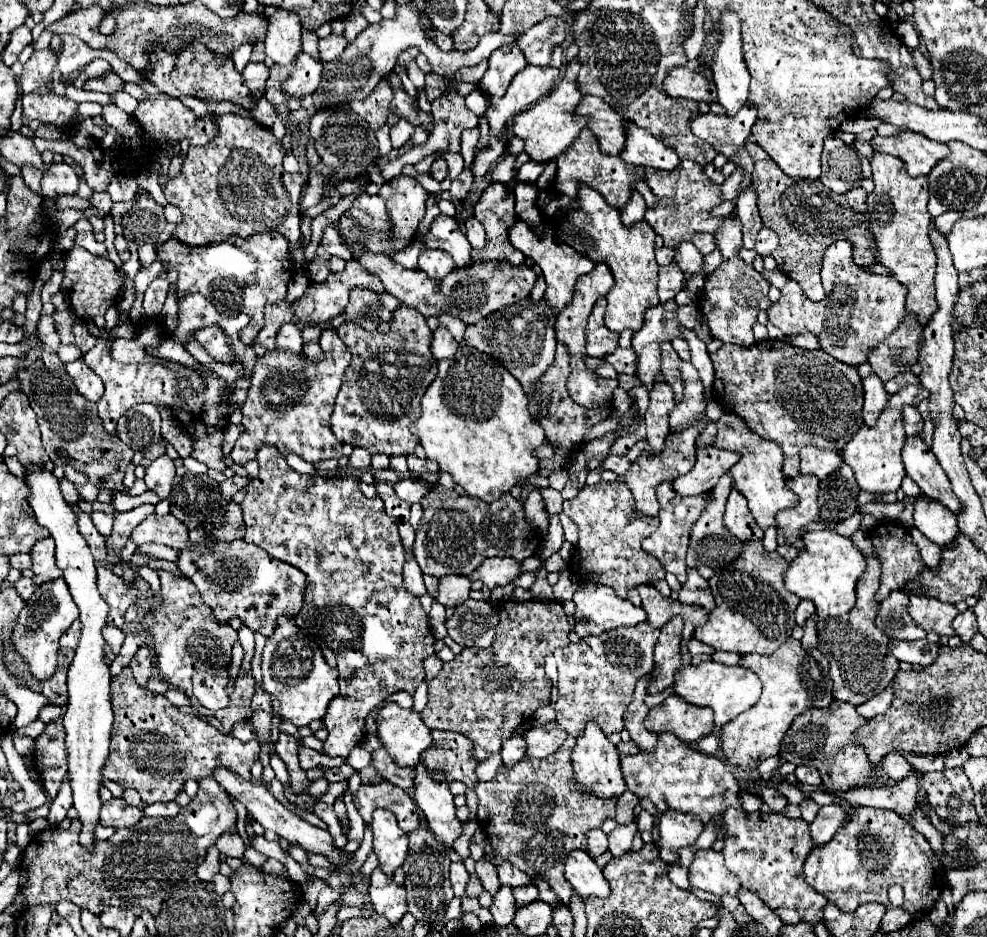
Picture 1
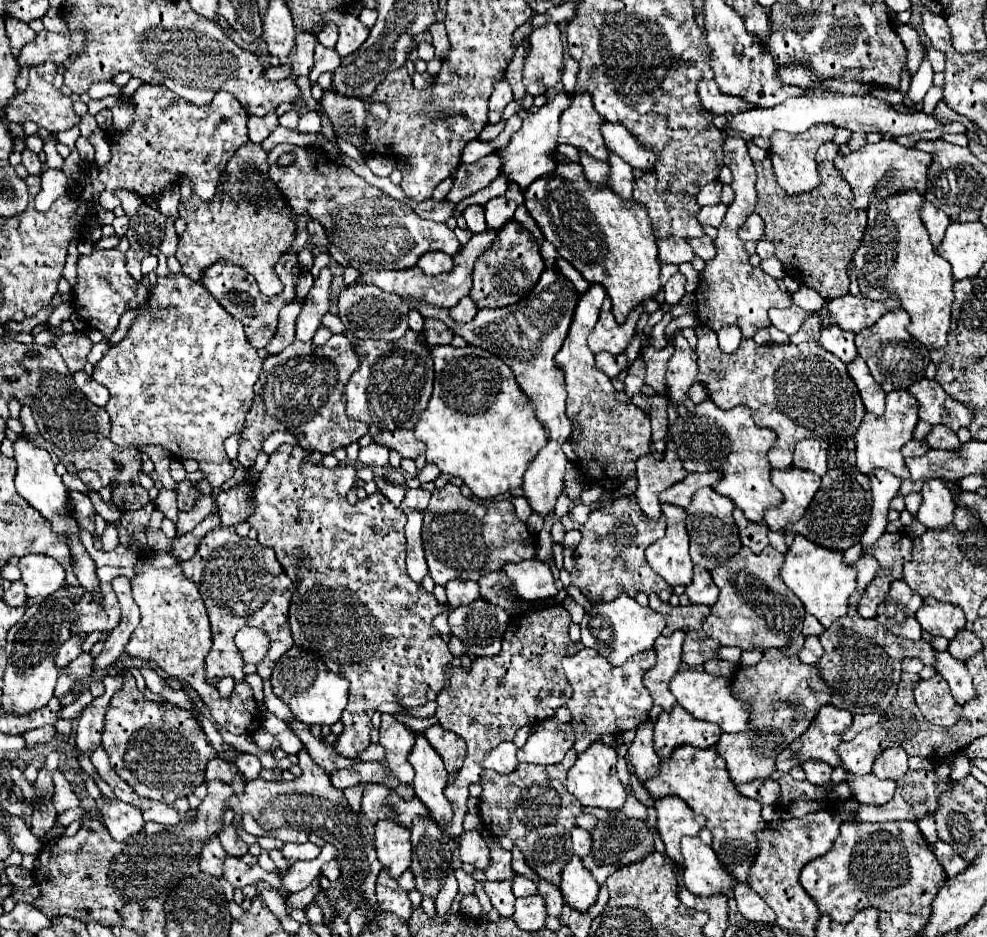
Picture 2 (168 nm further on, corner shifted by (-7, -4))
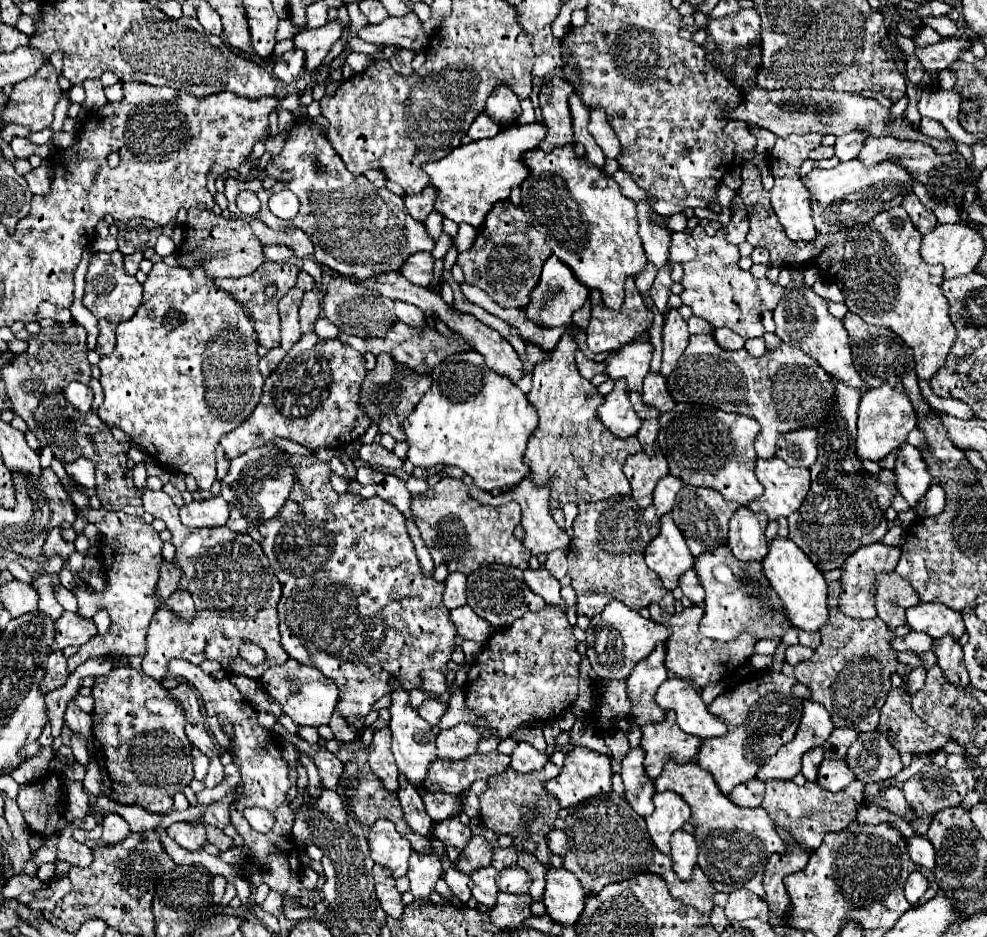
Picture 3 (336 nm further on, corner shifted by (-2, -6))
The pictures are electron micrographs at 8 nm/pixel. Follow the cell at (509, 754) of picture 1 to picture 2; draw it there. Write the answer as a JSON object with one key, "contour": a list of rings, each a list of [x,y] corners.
{"contour":[[[503,742],[491,750],[491,754],[483,760],[485,768],[497,770],[501,774],[509,774],[517,768],[517,746],[513,742]]]}

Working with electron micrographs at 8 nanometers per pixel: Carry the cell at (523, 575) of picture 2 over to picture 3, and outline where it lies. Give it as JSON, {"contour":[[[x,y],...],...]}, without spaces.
{"contour":[[[538,568],[538,570],[524,570],[524,580],[530,586],[530,590],[538,596],[542,596],[546,600],[546,604],[550,606],[558,606],[560,610],[568,610],[564,598],[560,596],[560,582],[546,570],[546,568]]]}

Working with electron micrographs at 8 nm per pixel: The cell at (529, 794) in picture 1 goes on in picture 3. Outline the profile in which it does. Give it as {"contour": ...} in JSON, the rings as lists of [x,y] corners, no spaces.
{"contour":[[[546,762],[546,766],[540,772],[532,772],[532,774],[520,774],[512,768],[508,768],[506,772],[490,778],[488,780],[488,790],[480,796],[482,824],[486,828],[494,830],[496,834],[514,836],[514,846],[518,850],[526,850],[526,852],[534,854],[548,868],[550,868],[550,864],[548,864],[550,850],[548,850],[544,832],[548,830],[548,826],[552,826],[560,806],[558,806],[558,800],[554,796],[546,794],[544,782],[556,778],[558,772],[560,772],[560,768],[552,762]]]}

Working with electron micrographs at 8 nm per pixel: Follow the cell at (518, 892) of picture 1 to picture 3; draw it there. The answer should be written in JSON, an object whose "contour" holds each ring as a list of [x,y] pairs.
{"contour":[[[508,866],[498,872],[496,884],[502,892],[526,894],[530,890],[530,876],[526,876],[526,870],[522,870],[520,866]]]}

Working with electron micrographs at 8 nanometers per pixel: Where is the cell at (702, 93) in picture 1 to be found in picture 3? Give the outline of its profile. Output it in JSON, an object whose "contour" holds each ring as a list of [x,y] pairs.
{"contour":[[[756,88],[750,94],[746,94],[738,108],[728,112],[732,120],[744,120],[752,122],[758,128],[770,130],[772,134],[780,138],[788,138],[790,134],[834,134],[844,136],[848,132],[862,132],[866,136],[894,136],[902,140],[918,140],[932,146],[938,154],[954,154],[956,146],[952,140],[936,140],[930,136],[924,136],[918,126],[912,126],[912,122],[902,116],[892,116],[890,108],[884,108],[874,98],[864,98],[860,94],[850,92],[832,92],[832,90],[762,90]]]}

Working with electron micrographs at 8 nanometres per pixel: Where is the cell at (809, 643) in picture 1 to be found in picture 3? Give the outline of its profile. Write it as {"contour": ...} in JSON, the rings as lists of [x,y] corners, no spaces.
{"contour":[[[800,644],[798,646],[790,646],[790,648],[786,648],[786,662],[790,666],[796,666],[796,664],[808,660],[812,654],[814,654],[814,650],[810,650],[806,646],[800,646]]]}

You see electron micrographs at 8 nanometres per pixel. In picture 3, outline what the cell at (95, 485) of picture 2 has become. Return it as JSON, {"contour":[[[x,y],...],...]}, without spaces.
{"contour":[[[78,458],[74,462],[66,462],[64,470],[76,478],[78,484],[92,490],[94,488],[94,464],[88,458]]]}

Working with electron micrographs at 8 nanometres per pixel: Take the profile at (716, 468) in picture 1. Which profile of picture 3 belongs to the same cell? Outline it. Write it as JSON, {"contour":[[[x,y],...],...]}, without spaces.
{"contour":[[[670,474],[658,482],[658,486],[654,488],[654,508],[658,516],[664,516],[666,512],[672,510],[674,498],[680,488],[682,488],[682,480]]]}

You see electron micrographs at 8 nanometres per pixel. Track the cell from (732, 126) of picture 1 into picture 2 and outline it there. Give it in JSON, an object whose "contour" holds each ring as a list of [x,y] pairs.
{"contour":[[[865,94],[865,96],[791,96],[777,106],[751,108],[747,112],[733,116],[733,120],[727,122],[723,132],[725,132],[725,136],[751,136],[751,138],[763,136],[763,138],[769,138],[769,134],[773,130],[785,130],[791,134],[799,134],[799,132],[805,132],[807,128],[821,124],[821,122],[849,128],[851,132],[881,132],[881,134],[885,132],[885,134],[893,134],[893,136],[913,134],[915,130],[917,132],[935,130],[939,126],[949,124],[947,120],[941,120],[935,114],[925,114],[921,110],[903,114],[903,112],[895,110],[891,104],[887,104],[885,100],[879,100],[871,94]]]}

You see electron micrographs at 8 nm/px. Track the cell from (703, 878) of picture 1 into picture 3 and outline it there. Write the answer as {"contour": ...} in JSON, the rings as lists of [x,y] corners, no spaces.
{"contour":[[[676,830],[672,834],[670,846],[672,846],[670,858],[672,858],[674,872],[680,876],[680,880],[688,880],[692,874],[692,868],[696,864],[696,854],[698,854],[694,836],[684,830]]]}

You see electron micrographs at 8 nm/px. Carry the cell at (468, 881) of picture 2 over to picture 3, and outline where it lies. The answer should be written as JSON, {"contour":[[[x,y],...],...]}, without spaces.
{"contour":[[[448,868],[448,870],[444,872],[444,880],[446,880],[450,892],[452,892],[462,904],[466,904],[466,902],[470,900],[470,896],[472,896],[472,882],[470,882],[470,878],[468,878],[466,874],[462,874],[462,872],[454,870],[454,868]]]}

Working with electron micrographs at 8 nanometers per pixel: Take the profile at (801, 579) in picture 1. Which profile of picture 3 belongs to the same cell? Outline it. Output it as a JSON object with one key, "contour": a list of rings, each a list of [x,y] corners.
{"contour":[[[776,536],[770,542],[770,550],[762,560],[762,572],[768,578],[768,584],[774,588],[782,606],[786,610],[786,618],[798,630],[818,630],[828,620],[828,584],[822,572],[810,562],[810,558],[788,538]]]}

